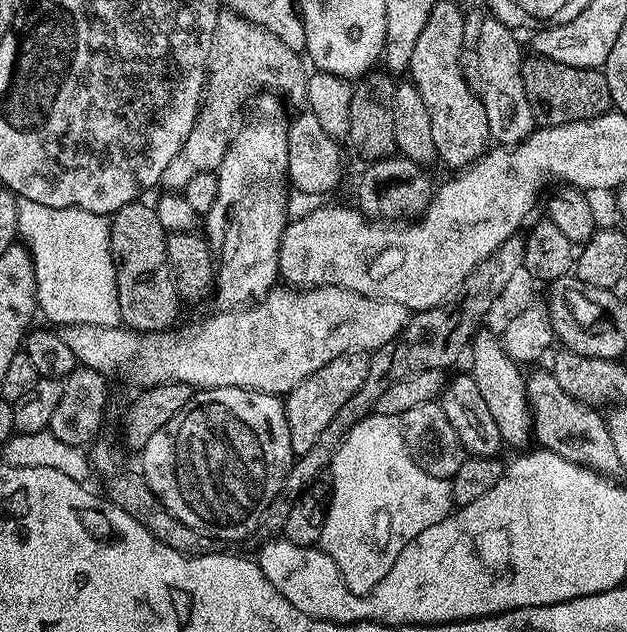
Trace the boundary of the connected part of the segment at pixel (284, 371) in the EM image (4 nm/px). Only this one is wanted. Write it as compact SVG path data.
M312 287L309 289L275 289L267 293L265 299L259 299L253 305L247 305L241 309L224 309L218 314L211 317L203 327L198 327L195 331L190 331L187 335L176 335L174 337L166 337L164 333L142 333L137 331L123 329L121 326L115 327L94 327L88 324L80 324L78 326L67 326L64 331L64 338L68 349L72 349L72 353L78 358L79 364L84 367L91 367L97 371L101 371L103 375L113 376L113 371L118 371L121 367L131 367L134 375L138 378L139 388L155 387L157 383L187 383L191 389L205 389L207 387L239 387L240 389L248 389L249 391L259 391L260 393L268 393L269 395L277 395L285 397L289 395L292 389L296 389L296 385L300 385L300 381L304 381L308 377L312 377L312 373L316 373L316 369L324 369L324 365L328 365L328 361L332 361L341 355L352 355L355 353L373 353L379 351L382 347L387 347L401 331L406 328L406 322L410 320L411 312L406 310L404 305L396 305L396 301L384 301L383 299L369 299L360 293L352 293L348 289L340 289L339 287Z

